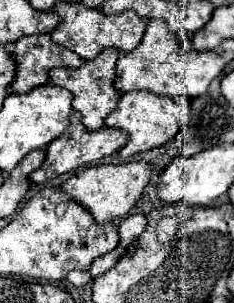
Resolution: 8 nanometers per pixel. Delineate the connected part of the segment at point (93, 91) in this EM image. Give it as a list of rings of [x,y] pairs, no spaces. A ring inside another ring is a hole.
[[[102,50],[94,60],[84,62],[80,68],[54,68],[50,72],[50,82],[66,88],[74,94],[74,110],[82,114],[82,122],[88,130],[96,130],[104,126],[106,116],[116,108],[116,102],[120,100],[120,92],[114,90],[116,80],[116,62],[118,62],[118,50]]]

